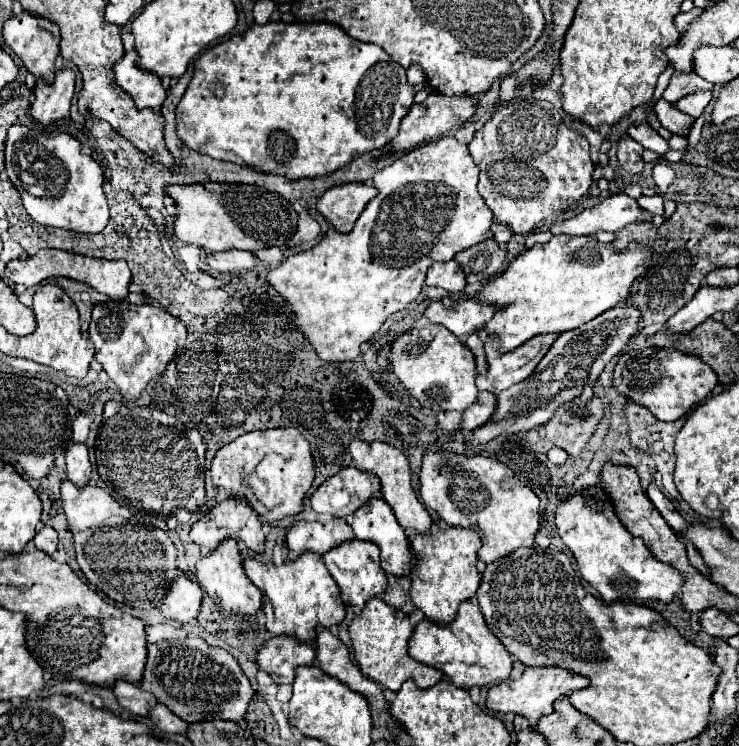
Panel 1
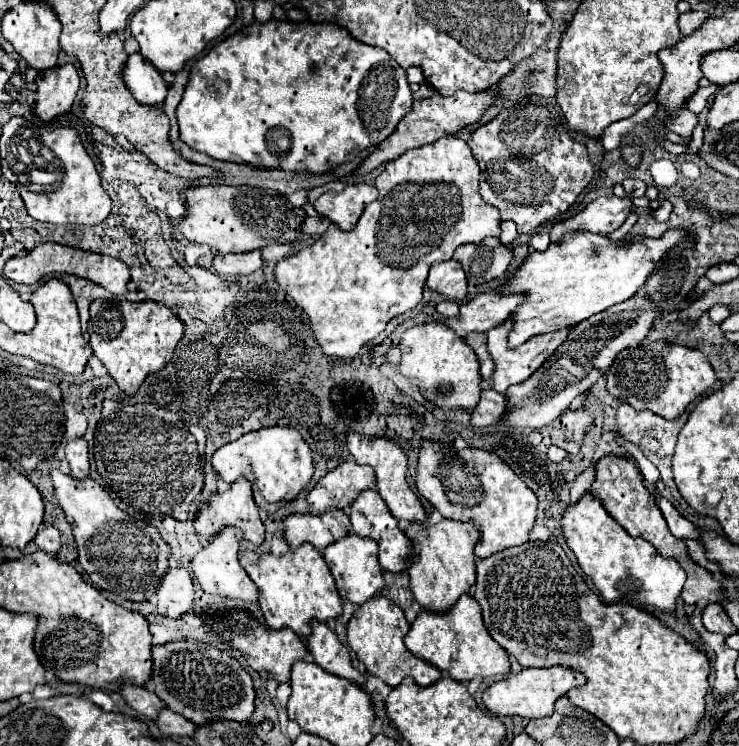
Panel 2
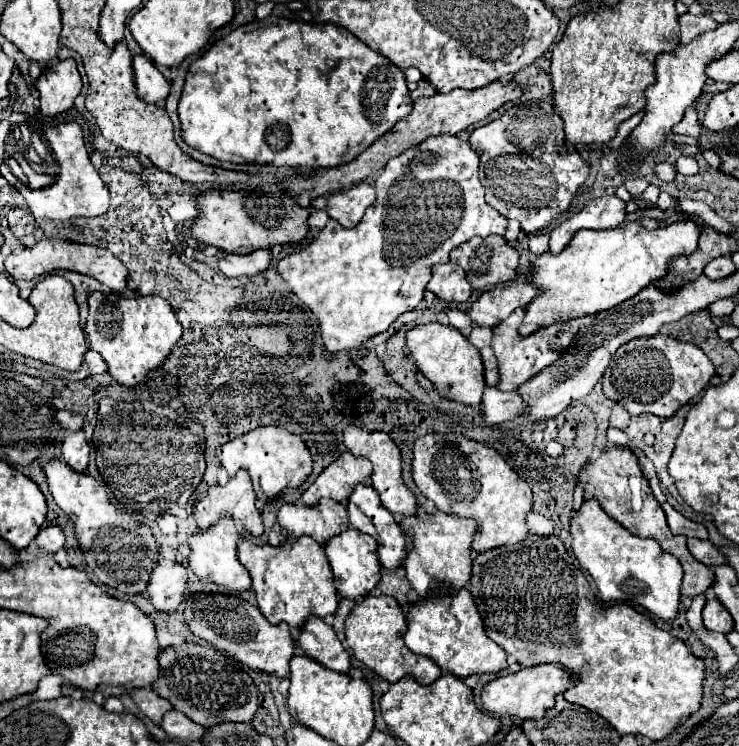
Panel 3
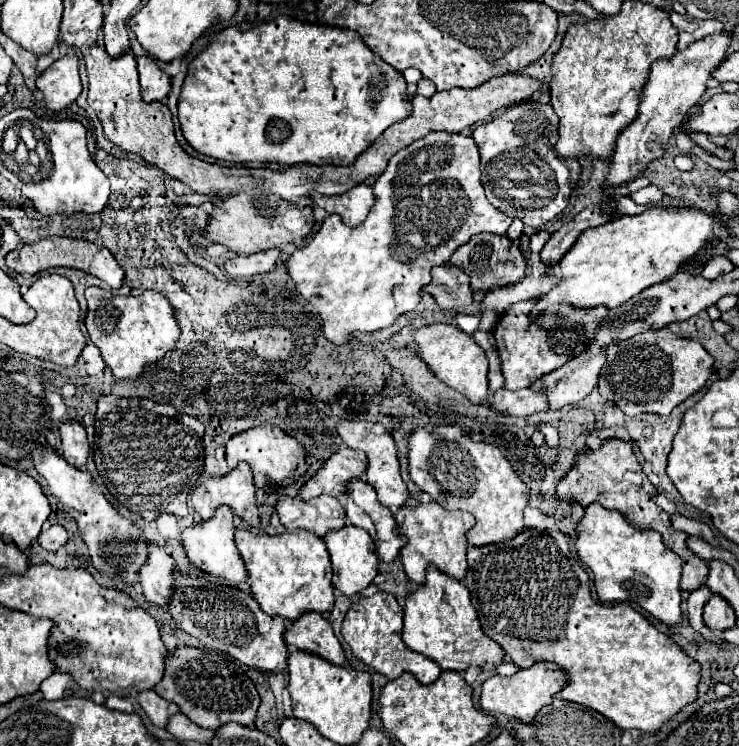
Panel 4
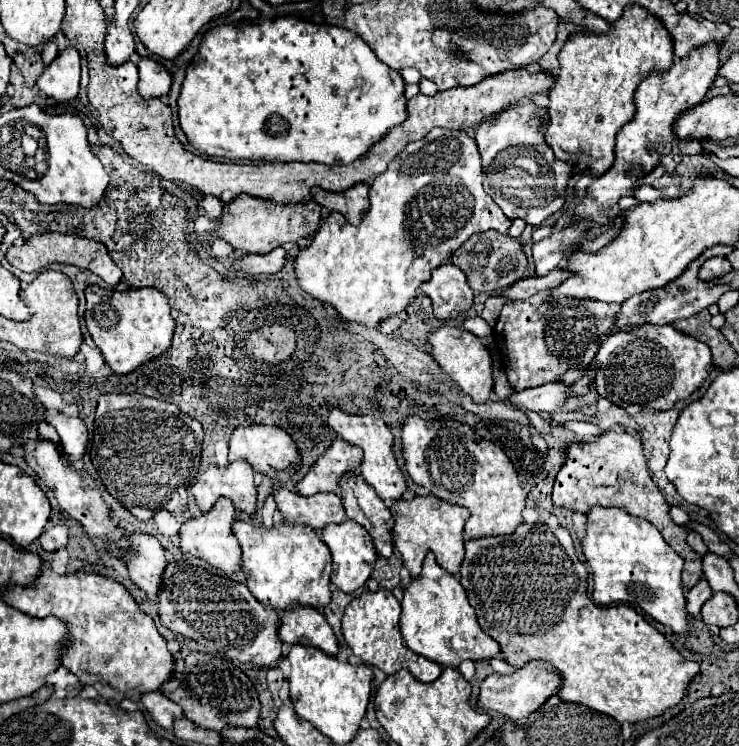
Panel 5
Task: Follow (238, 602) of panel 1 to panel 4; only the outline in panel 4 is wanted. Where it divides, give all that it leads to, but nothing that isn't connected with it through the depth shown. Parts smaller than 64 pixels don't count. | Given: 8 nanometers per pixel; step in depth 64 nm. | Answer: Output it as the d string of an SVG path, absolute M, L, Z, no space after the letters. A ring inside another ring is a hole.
M222 504L216 508L214 516L208 520L202 520L190 528L184 528L182 532L182 544L192 564L202 568L204 572L210 572L214 576L220 576L226 580L228 586L236 586L238 582L246 580L246 568L244 560L240 558L240 552L234 544L234 524L232 524L234 512L230 506Z

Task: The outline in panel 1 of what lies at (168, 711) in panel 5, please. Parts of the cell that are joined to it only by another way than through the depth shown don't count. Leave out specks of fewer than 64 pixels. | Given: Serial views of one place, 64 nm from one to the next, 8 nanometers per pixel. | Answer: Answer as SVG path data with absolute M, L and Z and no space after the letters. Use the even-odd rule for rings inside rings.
M122 680L114 684L114 694L116 694L116 698L118 698L122 708L126 708L128 712L138 714L138 716L148 716L152 706L158 704L156 696L152 696L150 692L144 692L136 684L122 682Z

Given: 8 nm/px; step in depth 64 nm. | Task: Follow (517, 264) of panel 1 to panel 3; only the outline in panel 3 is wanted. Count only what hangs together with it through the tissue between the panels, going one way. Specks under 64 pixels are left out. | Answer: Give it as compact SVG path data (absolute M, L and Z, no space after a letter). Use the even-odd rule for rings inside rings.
M642 218L608 230L576 232L572 244L568 244L564 252L546 252L532 264L530 280L542 290L542 294L526 306L526 318L520 326L520 334L528 336L530 332L556 320L596 314L622 304L624 300L636 296L642 288L664 278L674 258L696 252L700 234L702 232L696 220L664 222L660 228L648 230Z

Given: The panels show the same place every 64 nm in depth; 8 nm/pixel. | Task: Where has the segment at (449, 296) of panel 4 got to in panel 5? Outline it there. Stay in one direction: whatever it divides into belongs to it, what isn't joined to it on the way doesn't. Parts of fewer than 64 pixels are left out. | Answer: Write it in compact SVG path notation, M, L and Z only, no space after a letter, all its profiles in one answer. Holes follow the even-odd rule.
M450 262L434 268L430 280L422 282L420 290L432 300L434 318L440 322L468 312L474 304L474 294L464 272Z

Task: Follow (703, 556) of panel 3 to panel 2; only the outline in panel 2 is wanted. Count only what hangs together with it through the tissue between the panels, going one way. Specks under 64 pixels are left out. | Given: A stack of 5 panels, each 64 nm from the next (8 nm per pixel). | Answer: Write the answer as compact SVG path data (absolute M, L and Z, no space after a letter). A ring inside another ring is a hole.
M686 540L686 546L688 546L688 554L690 554L690 558L692 558L698 566L702 566L702 568L706 568L706 570L710 570L714 576L718 576L718 574L720 574L718 564L714 564L712 560L708 562L704 544L700 544L698 540Z

